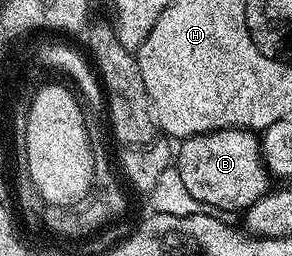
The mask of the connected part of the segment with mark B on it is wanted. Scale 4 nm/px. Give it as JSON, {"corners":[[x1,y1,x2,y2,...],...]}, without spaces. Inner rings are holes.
{"corners":[[211,130,209,134,185,138,179,146,174,154,174,167,187,191,204,208,244,212,270,190,261,139,251,130]]}

